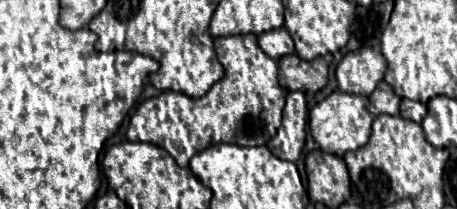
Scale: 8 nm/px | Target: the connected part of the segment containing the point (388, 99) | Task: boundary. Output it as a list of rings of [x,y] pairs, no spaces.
[[[382,80],[382,82],[376,86],[376,90],[372,92],[370,102],[372,102],[372,106],[376,108],[376,112],[380,112],[380,114],[392,114],[392,116],[398,114],[400,98],[394,94],[394,90],[392,90],[384,80]]]

